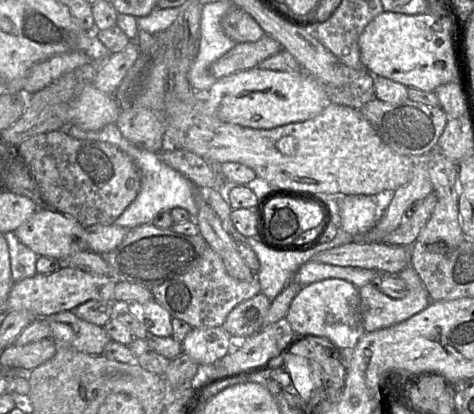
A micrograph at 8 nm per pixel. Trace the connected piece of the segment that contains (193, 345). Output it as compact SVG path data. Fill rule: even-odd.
M222 326L200 327L187 334L182 352L203 369L217 363L233 346L233 338Z

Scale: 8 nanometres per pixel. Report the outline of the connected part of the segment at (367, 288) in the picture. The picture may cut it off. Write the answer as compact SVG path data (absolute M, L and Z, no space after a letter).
M409 265L400 271L398 276L406 283L408 289L407 295L402 299L389 297L380 291L375 283L367 283L359 288L362 321L365 332L376 331L403 322L423 311L432 302L425 285L412 266Z

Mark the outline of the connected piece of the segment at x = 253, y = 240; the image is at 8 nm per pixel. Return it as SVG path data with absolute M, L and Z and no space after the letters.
M237 229L235 235L231 236L235 241L247 244L255 252L260 262L257 272L260 289L271 302L292 281L299 268L316 255L314 248L304 252L274 251L263 245L256 236L245 237Z

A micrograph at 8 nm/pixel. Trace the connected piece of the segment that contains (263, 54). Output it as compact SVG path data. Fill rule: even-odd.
M266 34L255 42L237 43L211 65L210 73L219 79L238 71L257 67L260 62L282 49L278 41Z

